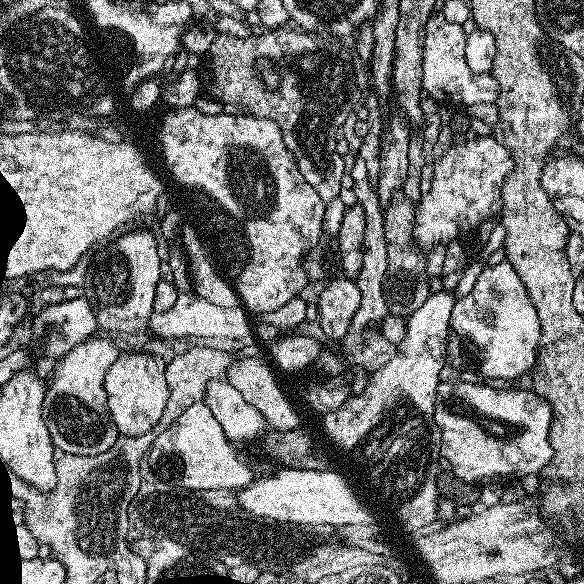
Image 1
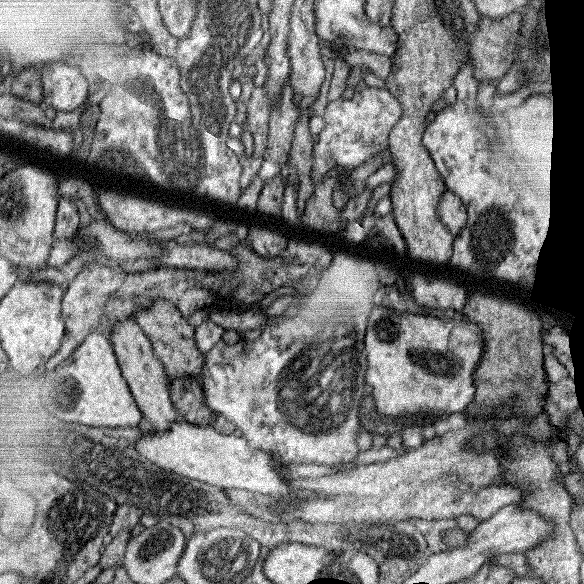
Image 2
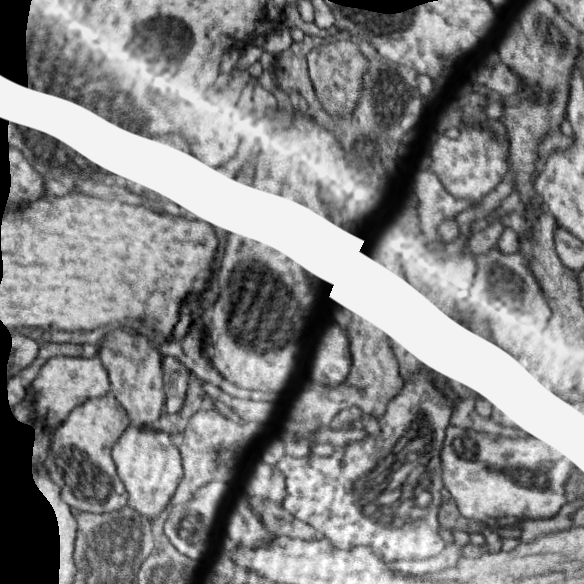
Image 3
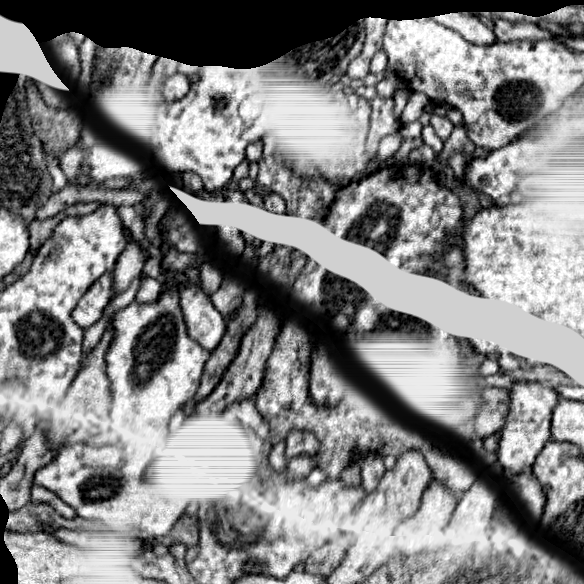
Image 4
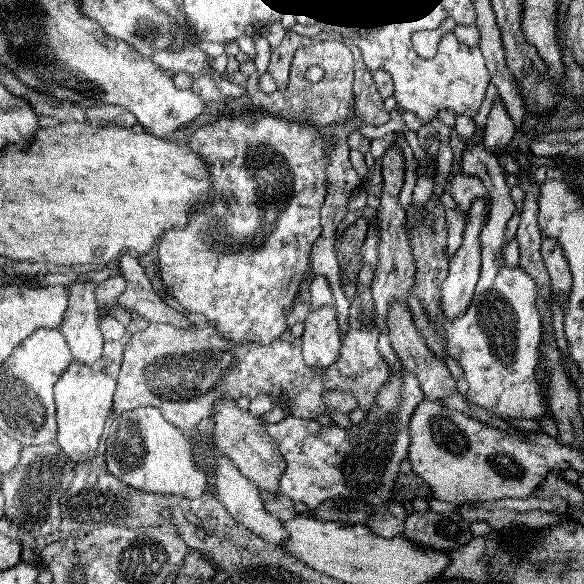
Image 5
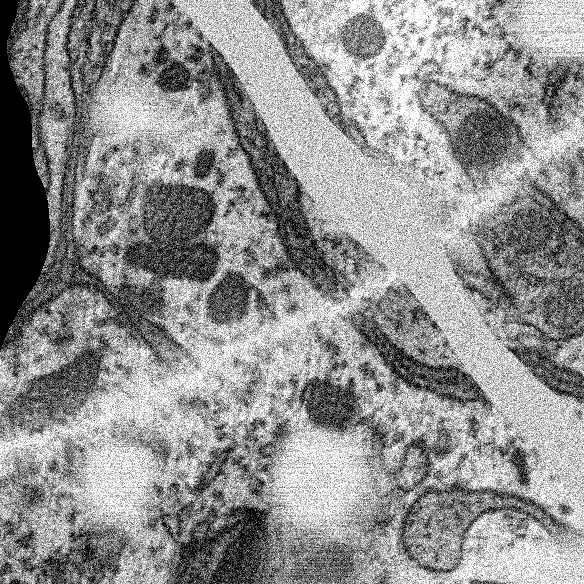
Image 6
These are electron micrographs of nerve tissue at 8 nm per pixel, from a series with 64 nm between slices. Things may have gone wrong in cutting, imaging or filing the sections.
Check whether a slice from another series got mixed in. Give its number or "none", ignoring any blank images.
6

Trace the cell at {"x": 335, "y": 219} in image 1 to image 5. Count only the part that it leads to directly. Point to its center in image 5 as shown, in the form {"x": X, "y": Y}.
{"x": 321, "y": 295}

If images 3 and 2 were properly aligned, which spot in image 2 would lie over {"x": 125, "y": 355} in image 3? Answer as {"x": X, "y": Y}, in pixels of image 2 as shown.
{"x": 17, "y": 206}

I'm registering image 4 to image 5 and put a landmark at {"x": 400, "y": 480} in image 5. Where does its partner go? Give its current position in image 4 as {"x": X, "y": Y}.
{"x": 202, "y": 520}

